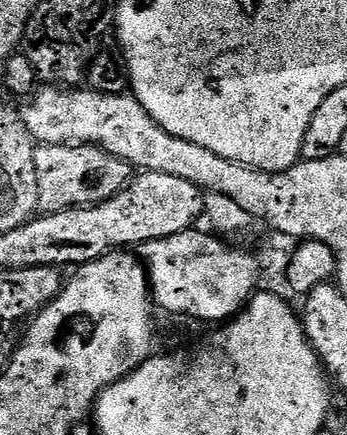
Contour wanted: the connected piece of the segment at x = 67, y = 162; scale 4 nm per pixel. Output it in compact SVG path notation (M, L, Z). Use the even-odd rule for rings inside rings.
M40 144L34 154L40 187L39 207L45 213L83 208L114 198L134 175L131 164L92 144Z

